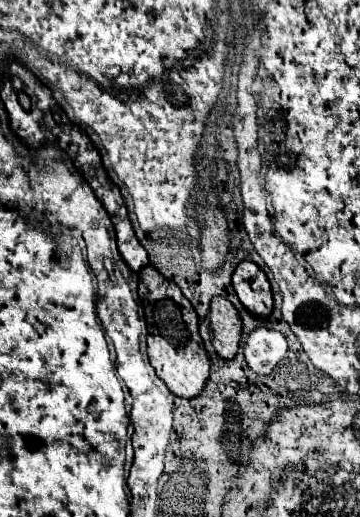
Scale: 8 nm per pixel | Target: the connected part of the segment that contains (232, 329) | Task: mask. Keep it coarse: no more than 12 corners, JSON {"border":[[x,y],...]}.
{"border":[[226,297],[210,303],[210,335],[216,353],[232,359],[242,321]]}

